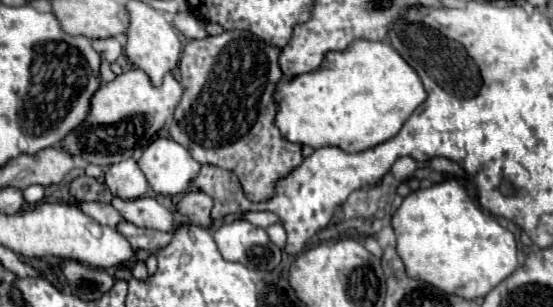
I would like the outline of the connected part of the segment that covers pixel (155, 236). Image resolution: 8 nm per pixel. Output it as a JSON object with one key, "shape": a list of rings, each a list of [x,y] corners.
{"shape":[[[118,223],[116,231],[124,235],[124,239],[128,239],[128,243],[132,245],[132,249],[138,251],[160,251],[162,247],[166,247],[172,241],[172,233],[164,233],[164,231],[156,231],[156,229],[140,229],[132,223]]]}

